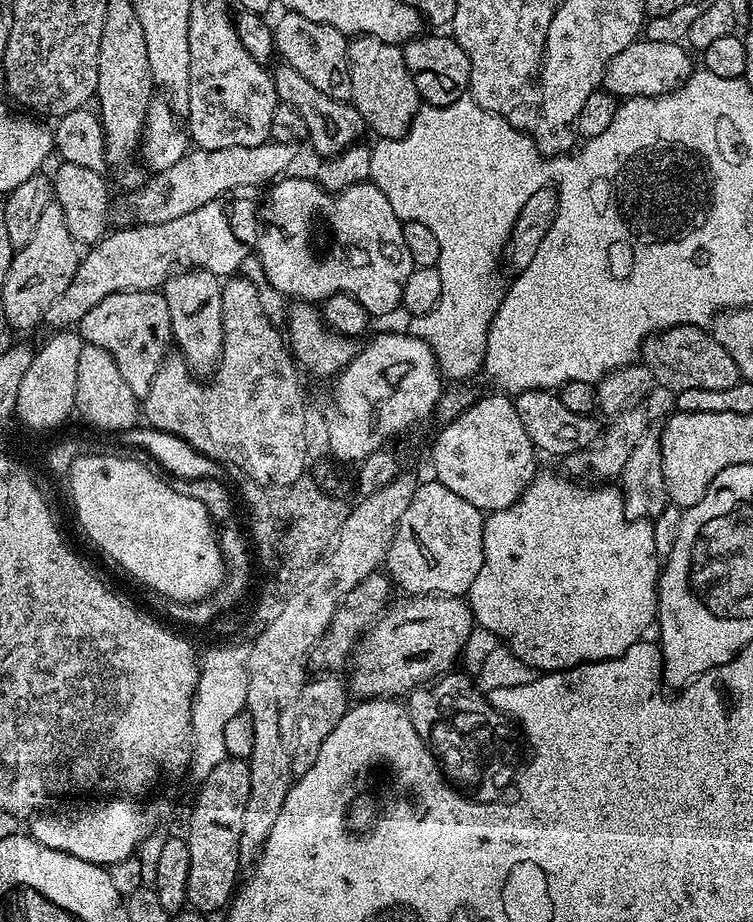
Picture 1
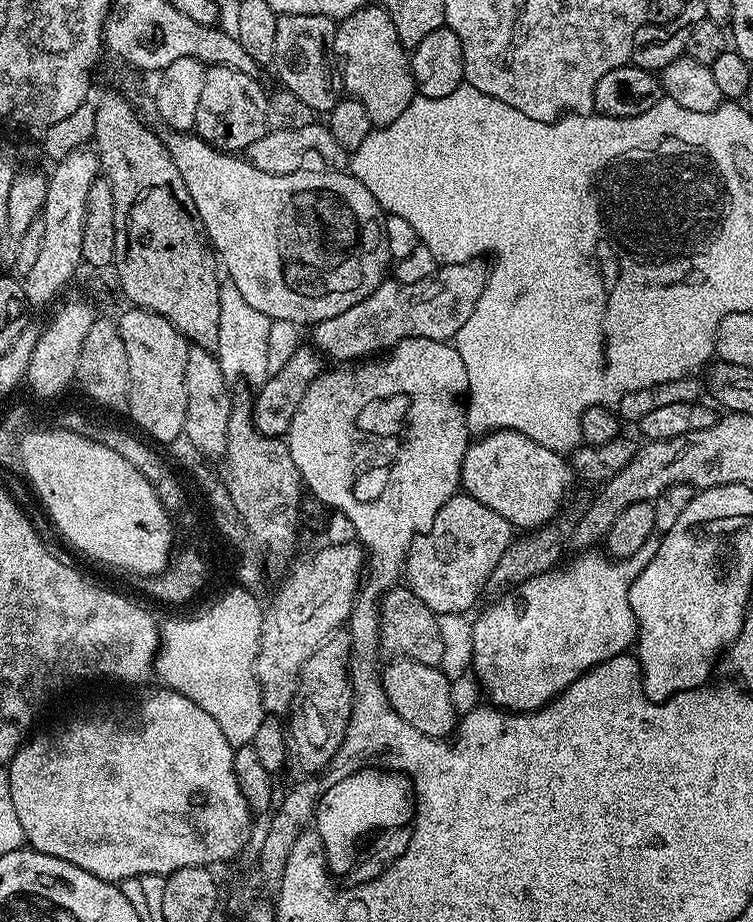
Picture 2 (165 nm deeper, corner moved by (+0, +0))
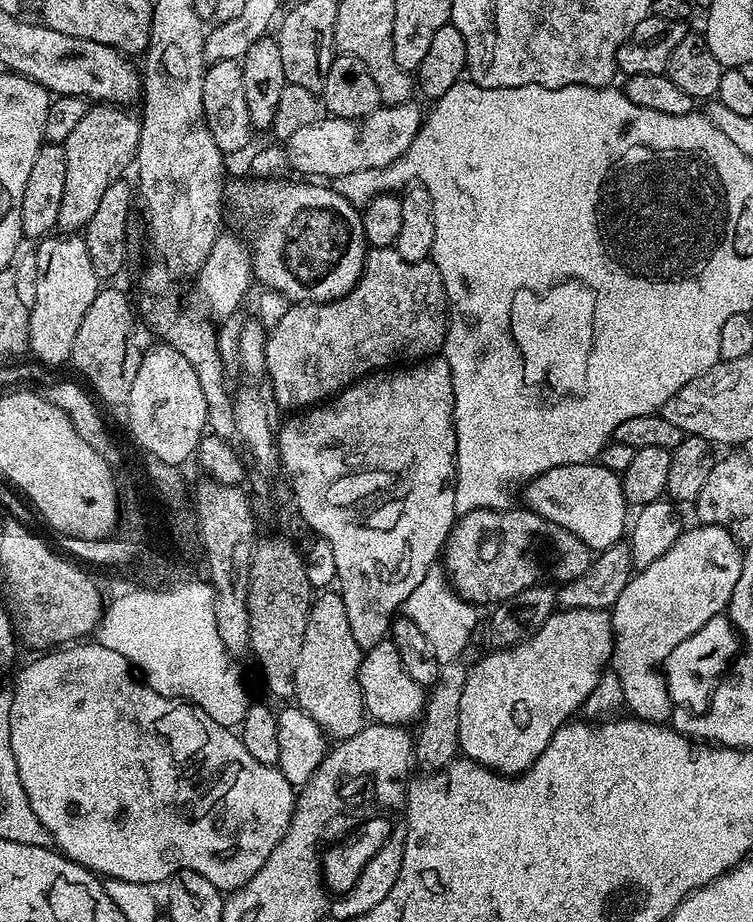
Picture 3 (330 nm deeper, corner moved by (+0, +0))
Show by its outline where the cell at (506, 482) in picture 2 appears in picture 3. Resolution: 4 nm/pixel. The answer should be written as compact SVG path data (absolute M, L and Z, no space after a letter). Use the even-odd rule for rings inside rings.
M599 462L551 468L527 481L522 491L523 503L531 512L546 518L546 522L554 522L554 526L562 526L562 530L570 530L570 534L582 538L593 553L602 553L625 539L624 527L628 524L630 505L624 496L620 476Z

